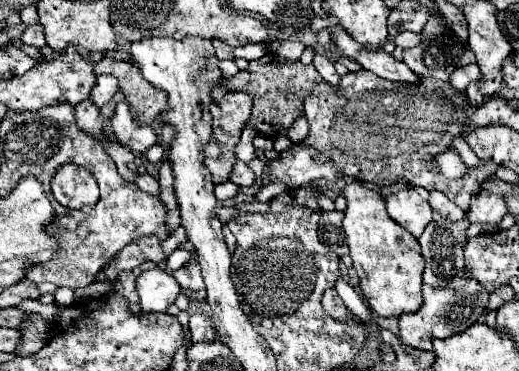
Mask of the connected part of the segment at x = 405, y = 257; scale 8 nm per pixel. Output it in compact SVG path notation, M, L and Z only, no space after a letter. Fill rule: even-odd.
M347 183L343 195L349 203L343 219L347 233L347 245L351 249L353 269L359 277L361 293L367 297L371 311L379 317L399 317L401 313L415 313L421 303L421 275L425 259L421 255L419 241L411 237L401 225L391 221L385 211L385 201L379 193L365 189L361 183Z

